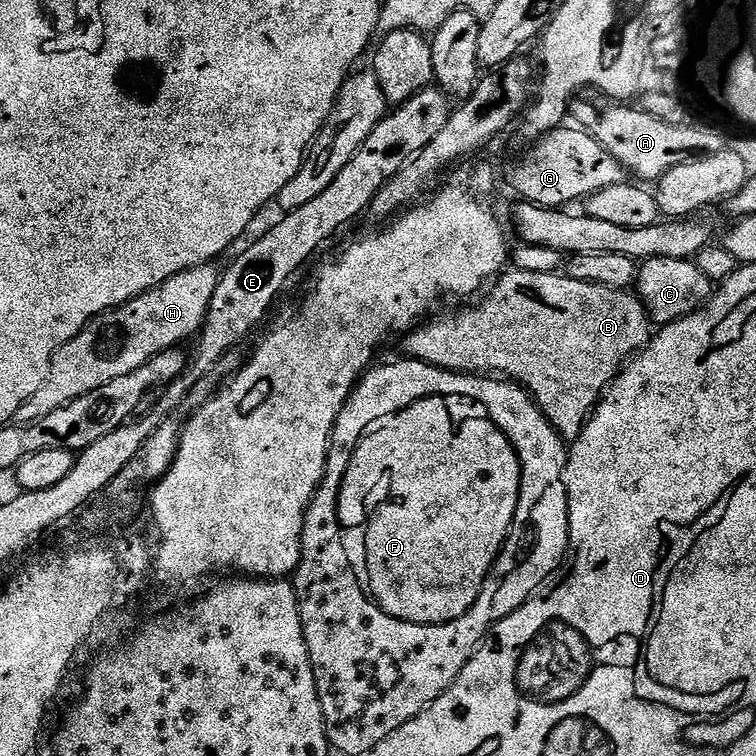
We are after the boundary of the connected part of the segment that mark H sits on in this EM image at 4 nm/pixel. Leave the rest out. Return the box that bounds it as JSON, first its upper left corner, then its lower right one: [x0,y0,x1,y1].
[16,264,221,424]

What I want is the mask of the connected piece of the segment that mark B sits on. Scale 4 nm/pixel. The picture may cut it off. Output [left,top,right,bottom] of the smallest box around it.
[403,270,654,442]

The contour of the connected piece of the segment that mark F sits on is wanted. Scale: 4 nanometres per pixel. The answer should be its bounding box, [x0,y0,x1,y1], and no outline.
[337,396,520,624]

